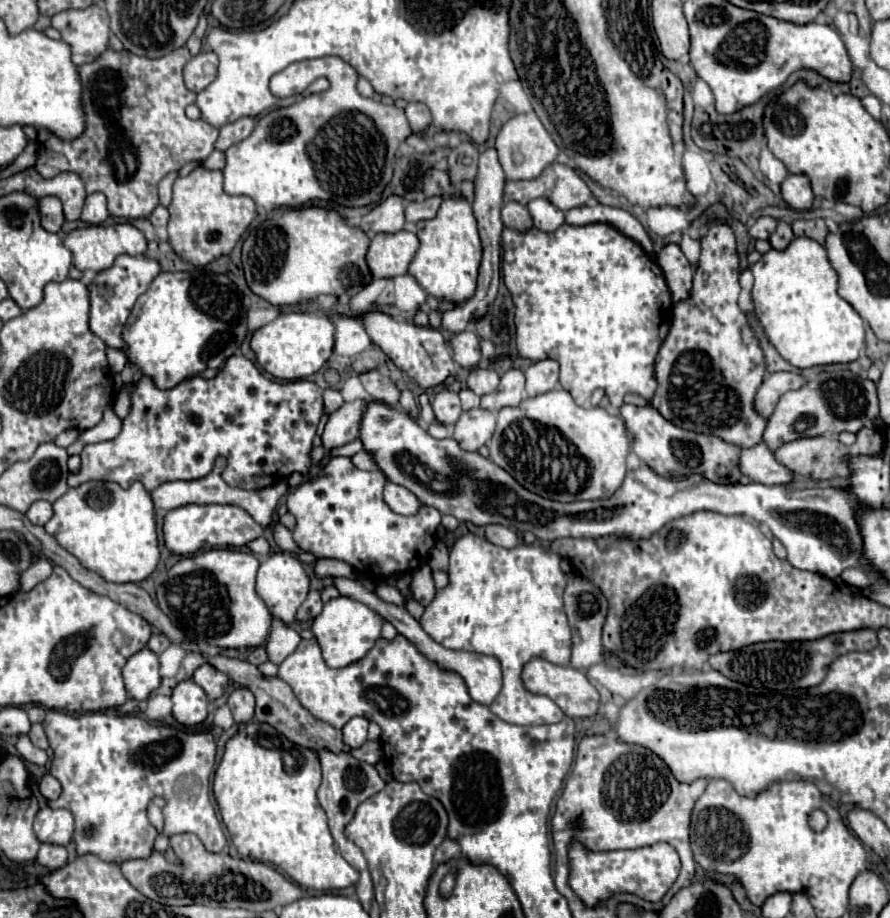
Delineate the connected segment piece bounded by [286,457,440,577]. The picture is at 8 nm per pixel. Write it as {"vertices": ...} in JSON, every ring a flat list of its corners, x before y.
{"vertices":[[332,457,318,477,308,479,294,489,288,489,290,493,288,493,286,505,290,513,296,517,296,529,294,529,296,545,308,553,314,553,316,557,330,557,330,559,346,561,354,569,362,569,358,565,366,565,368,569,376,565,380,567,380,575,388,571,386,577,394,573,402,573,402,571,414,571,420,565,418,553,416,553,418,547,434,545,436,527,440,525,440,513,434,507,422,505,422,511,418,511,416,515,410,515,410,517,398,515,386,505,382,497,384,485,386,485,386,479,382,473,360,471,354,467,350,457]]}

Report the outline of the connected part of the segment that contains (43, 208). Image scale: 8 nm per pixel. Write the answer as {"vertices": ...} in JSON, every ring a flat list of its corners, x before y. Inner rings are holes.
{"vertices":[[42,197,40,199,40,215,42,215,42,225,50,233,58,233,64,225,64,213,62,213,62,203,56,197]]}

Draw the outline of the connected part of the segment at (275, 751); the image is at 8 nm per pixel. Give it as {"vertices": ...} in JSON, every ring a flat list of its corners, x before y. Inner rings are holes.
{"vertices":[[260,723,260,743,248,733,238,731,228,743,222,761,214,775,214,797,220,807,222,821,230,833,232,845,242,857,276,865,290,879,306,889,334,891,350,887,358,881,358,871,340,855,336,843,328,831,326,813,320,809,316,799,316,789,322,781,320,761,312,749,292,745,274,727]]}

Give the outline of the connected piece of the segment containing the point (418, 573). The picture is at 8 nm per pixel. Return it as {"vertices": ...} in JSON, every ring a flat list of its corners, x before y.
{"vertices":[[428,565,418,567,412,573,412,581,410,581,410,595,412,599,416,599,418,603,422,603,424,607,432,603,432,597,436,595,436,587,434,587,434,579,432,579,432,569]]}

